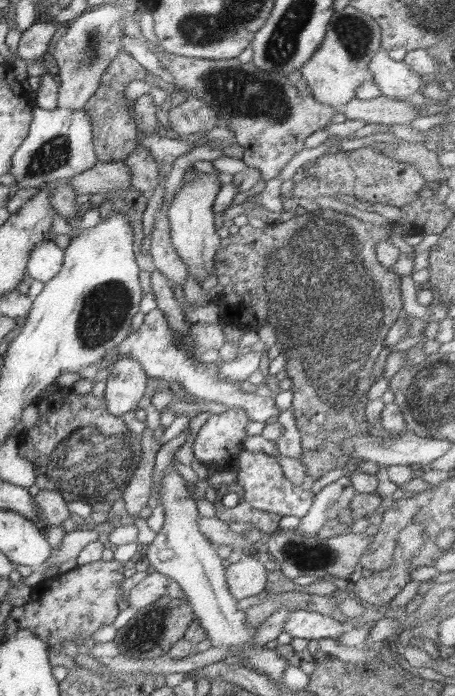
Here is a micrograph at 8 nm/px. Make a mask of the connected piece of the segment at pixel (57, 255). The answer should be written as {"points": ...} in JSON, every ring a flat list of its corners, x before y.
{"points":[[48,240,36,245,30,252,25,272,33,281,47,283,58,275,64,259,64,250,56,245,54,240]]}

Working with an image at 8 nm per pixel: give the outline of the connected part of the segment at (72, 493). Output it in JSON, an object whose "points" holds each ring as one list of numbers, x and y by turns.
{"points":[[61,387,50,395,44,394,34,402,38,407,38,421,25,434,18,436,19,455,35,464,35,483,41,490,58,491,67,500,85,500,95,505,99,501,112,504,124,492,131,476,141,460,141,434,129,430,120,417,108,412,105,398,97,398,92,392,79,395,72,388]]}

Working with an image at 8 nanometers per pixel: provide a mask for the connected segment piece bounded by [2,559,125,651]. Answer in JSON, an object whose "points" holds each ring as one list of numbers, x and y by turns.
{"points":[[102,559,96,562,77,566,65,573,44,578,36,586,31,587,30,601,24,606,16,606,10,610,5,622,6,630,2,641,18,630,30,630,49,647,61,651,65,640,69,642,91,638,92,633,104,625,114,623,122,611,122,582,125,566,117,560,108,562]]}

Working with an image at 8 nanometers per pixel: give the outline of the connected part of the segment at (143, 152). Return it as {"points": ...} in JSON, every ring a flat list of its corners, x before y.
{"points":[[139,145,123,162,129,169,131,186,142,192,144,197,152,197,158,187,159,165,150,150]]}

